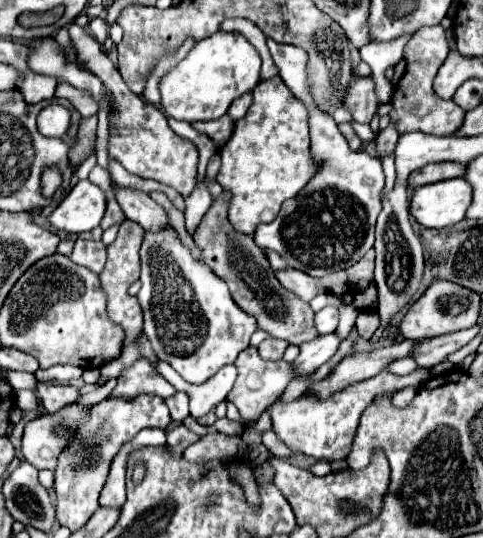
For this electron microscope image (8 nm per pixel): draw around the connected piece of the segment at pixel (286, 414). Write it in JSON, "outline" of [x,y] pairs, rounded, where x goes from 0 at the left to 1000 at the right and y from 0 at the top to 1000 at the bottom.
{"outline":[[[867,686],[851,697],[826,701],[805,690],[789,690],[785,697],[768,704],[752,704],[747,712],[731,712],[727,719],[714,719],[710,727],[694,727],[694,734],[681,734],[677,742],[652,742],[652,734],[619,734],[615,742],[586,745],[582,738],[553,760],[565,779],[565,801],[582,812],[582,820],[602,831],[607,838],[644,846],[660,857],[710,857],[723,846],[723,835],[735,816],[735,801],[743,794],[743,775],[752,760],[785,734],[818,730],[834,719],[867,719],[888,704],[888,693],[880,686]]]}

